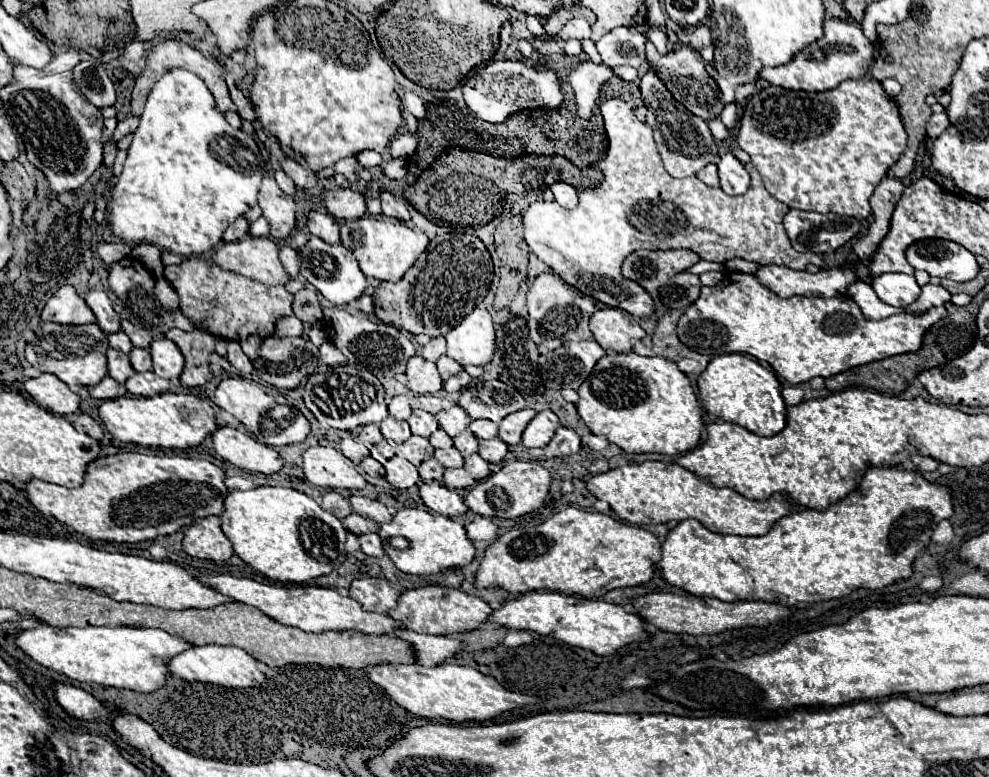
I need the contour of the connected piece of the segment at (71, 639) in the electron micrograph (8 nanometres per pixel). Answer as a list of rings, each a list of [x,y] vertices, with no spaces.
[[[44,624],[32,630],[20,630],[16,634],[16,646],[38,664],[72,680],[136,692],[154,692],[162,688],[168,676],[168,658],[190,648],[188,642],[156,628],[54,628]]]

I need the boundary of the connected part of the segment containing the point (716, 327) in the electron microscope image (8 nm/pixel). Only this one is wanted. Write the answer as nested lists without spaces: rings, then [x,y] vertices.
[[[726,272],[726,278],[718,286],[702,286],[700,298],[686,308],[678,322],[678,338],[698,354],[750,354],[768,362],[788,384],[802,384],[816,376],[830,378],[854,366],[916,352],[922,344],[924,332],[944,316],[946,308],[940,306],[926,312],[900,312],[870,322],[848,296],[792,296],[782,300],[768,288],[760,286],[754,274]]]

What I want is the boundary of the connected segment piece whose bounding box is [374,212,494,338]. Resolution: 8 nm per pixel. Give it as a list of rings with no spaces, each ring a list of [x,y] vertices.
[[[412,212],[412,222],[426,228],[430,244],[400,282],[378,284],[374,290],[374,314],[384,324],[406,330],[414,336],[446,336],[476,308],[478,302],[484,300],[494,278],[494,266],[486,246],[474,234],[462,228],[436,226],[418,212]]]

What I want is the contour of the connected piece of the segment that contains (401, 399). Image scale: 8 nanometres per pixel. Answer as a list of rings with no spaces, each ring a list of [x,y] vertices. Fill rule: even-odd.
[[[397,395],[392,398],[392,402],[388,404],[388,411],[390,415],[398,420],[408,420],[412,414],[410,406],[410,398],[408,396]]]

